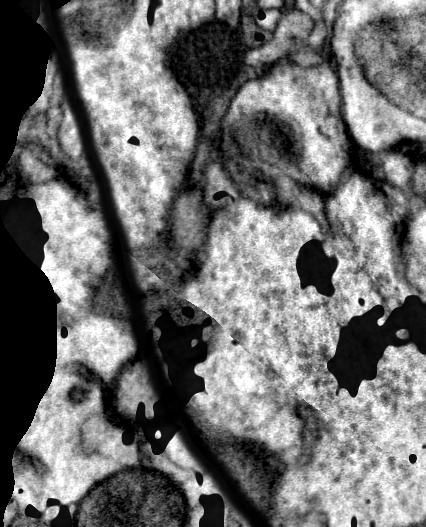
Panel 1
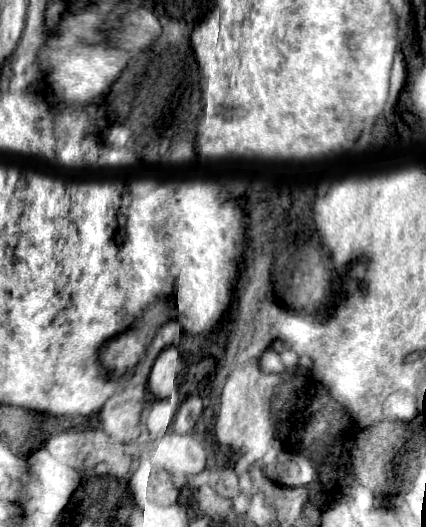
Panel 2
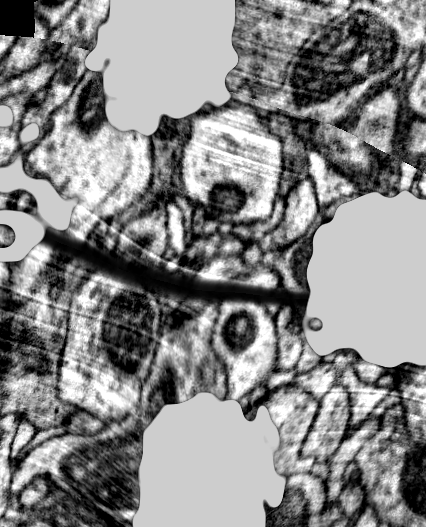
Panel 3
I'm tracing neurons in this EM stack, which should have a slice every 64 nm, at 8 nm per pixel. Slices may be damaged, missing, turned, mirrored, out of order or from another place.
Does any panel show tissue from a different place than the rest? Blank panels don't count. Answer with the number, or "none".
3

